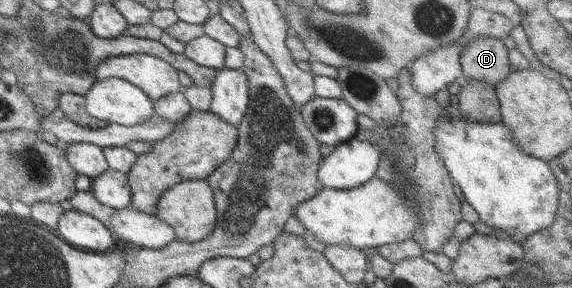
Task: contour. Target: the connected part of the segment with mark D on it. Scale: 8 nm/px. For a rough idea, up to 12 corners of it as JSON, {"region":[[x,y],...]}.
{"region":[[504,41],[463,44],[463,119],[500,123],[495,86],[512,70]]}

